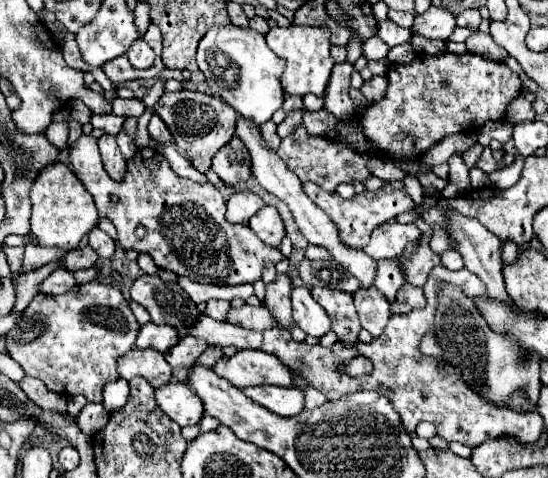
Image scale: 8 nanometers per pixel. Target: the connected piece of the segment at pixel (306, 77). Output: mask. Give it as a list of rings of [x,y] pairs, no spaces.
[[[291,24],[289,28],[271,28],[265,36],[269,48],[287,60],[287,68],[283,72],[283,88],[287,94],[297,94],[297,96],[305,96],[305,94],[315,94],[315,96],[323,96],[325,86],[329,82],[331,76],[331,68],[333,68],[333,58],[329,54],[329,38],[331,38],[331,30],[327,26],[295,26]]]

